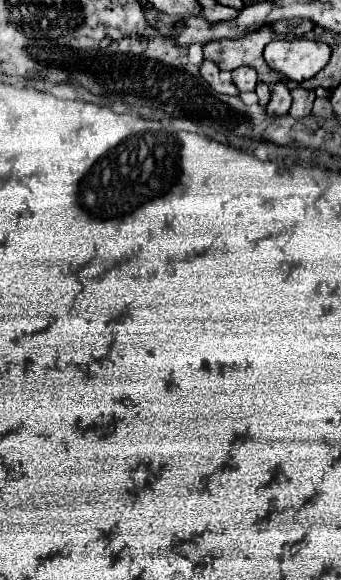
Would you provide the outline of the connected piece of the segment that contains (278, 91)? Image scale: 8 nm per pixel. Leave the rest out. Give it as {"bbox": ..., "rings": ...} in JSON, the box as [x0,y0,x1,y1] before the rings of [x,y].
{"bbox":[267,81,291,115],"rings":[[[277,81],[271,85],[271,101],[267,105],[269,115],[287,115],[291,107],[291,93],[285,81]]]}

